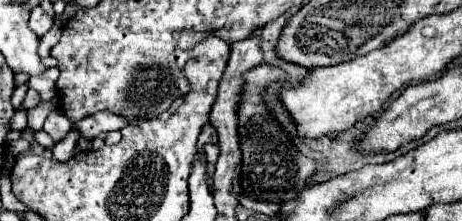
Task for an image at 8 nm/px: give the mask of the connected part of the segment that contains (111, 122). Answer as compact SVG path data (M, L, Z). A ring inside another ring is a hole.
M99 111L87 119L81 119L79 123L75 123L75 127L81 131L83 137L87 139L95 139L101 133L107 131L119 131L123 127L127 127L131 123L131 119L123 117L123 115L115 115L111 111Z

